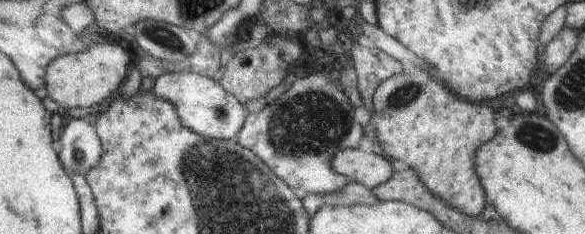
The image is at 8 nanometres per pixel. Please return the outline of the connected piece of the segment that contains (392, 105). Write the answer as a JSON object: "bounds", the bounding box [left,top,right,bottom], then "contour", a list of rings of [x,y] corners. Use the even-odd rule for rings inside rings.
{"bounds":[370,71,497,218],"contour":[[[425,71],[417,72],[414,75],[407,74],[399,74],[385,81],[382,81],[373,92],[372,98],[372,108],[370,113],[370,119],[373,125],[373,131],[375,133],[375,137],[377,138],[379,147],[383,151],[383,156],[390,159],[390,161],[401,161],[401,163],[405,163],[411,168],[417,179],[437,198],[439,198],[442,202],[445,202],[449,207],[460,211],[462,214],[466,216],[471,216],[472,218],[481,216],[481,211],[483,211],[483,207],[485,207],[486,199],[483,188],[479,185],[478,177],[476,176],[474,170],[474,160],[472,157],[474,156],[475,150],[486,141],[491,139],[491,136],[496,132],[495,125],[493,125],[493,113],[497,113],[491,111],[487,105],[483,105],[483,103],[471,103],[471,101],[463,101],[463,99],[459,99],[459,97],[455,97],[453,93],[449,93],[439,81],[435,81],[433,77],[429,77]]]}

